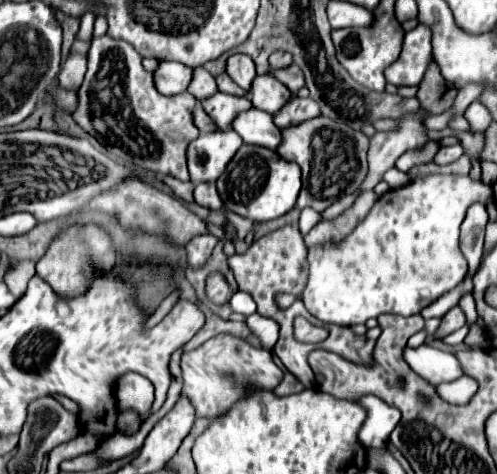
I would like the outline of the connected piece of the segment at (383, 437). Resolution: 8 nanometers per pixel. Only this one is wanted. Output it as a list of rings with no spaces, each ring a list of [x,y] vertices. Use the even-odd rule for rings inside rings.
[[[362,396],[360,406],[368,412],[368,418],[360,430],[360,442],[366,448],[384,448],[390,432],[400,422],[400,412],[376,396]]]

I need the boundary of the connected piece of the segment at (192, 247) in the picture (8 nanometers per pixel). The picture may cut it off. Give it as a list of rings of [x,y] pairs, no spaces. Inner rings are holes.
[[[202,234],[198,238],[192,238],[186,246],[186,252],[188,252],[188,264],[192,266],[200,266],[208,260],[208,256],[212,254],[214,246],[218,244],[218,238],[212,236],[212,234]]]

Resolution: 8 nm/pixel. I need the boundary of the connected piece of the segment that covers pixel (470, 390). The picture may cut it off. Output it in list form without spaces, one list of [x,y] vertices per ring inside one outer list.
[[[460,376],[452,382],[444,382],[444,384],[438,384],[438,396],[444,398],[446,402],[452,402],[452,404],[468,404],[470,398],[474,396],[474,390],[478,388],[476,382],[470,378],[470,376]]]

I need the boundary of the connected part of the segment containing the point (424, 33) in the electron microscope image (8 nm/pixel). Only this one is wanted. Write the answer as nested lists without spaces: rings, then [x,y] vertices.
[[[418,24],[414,30],[406,32],[400,58],[386,68],[386,82],[394,86],[418,86],[428,64],[432,60],[430,28]]]

